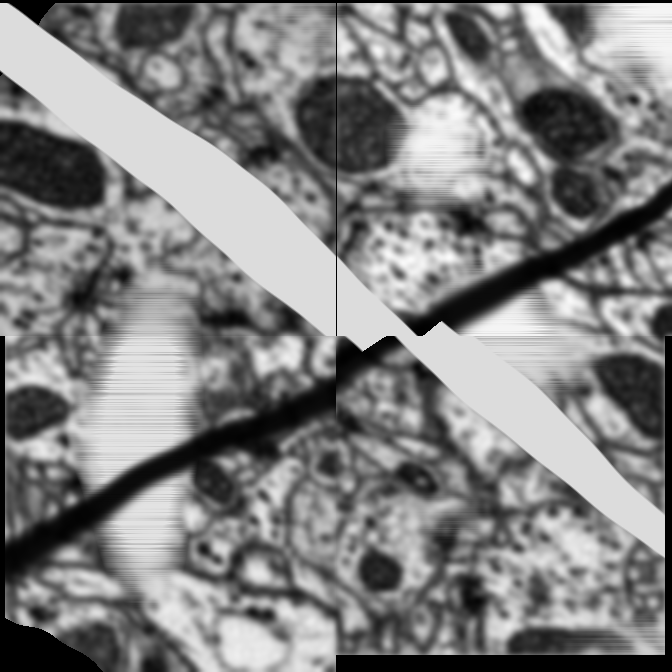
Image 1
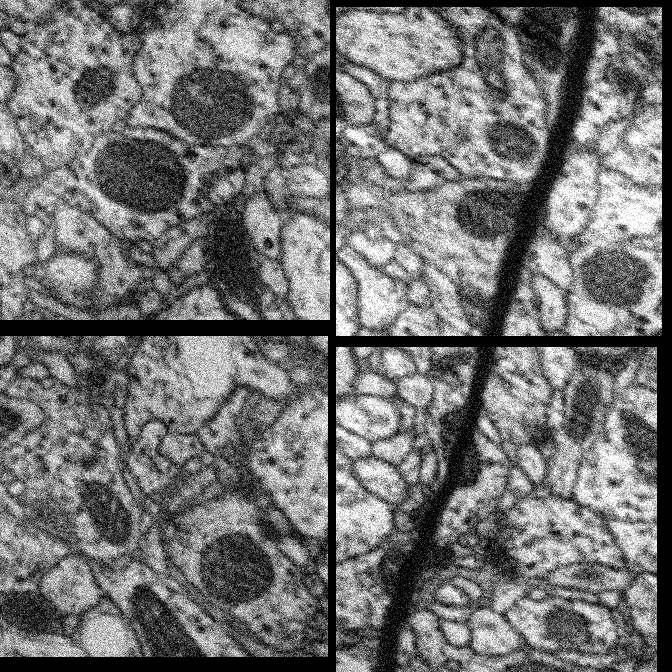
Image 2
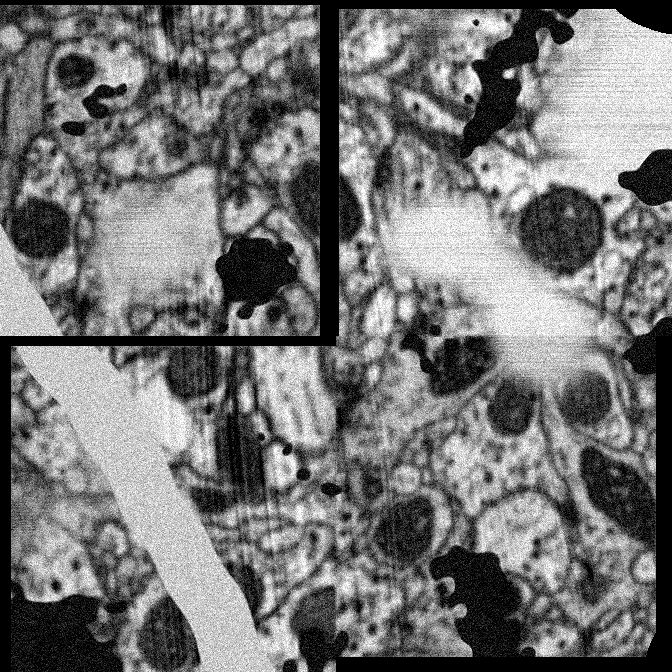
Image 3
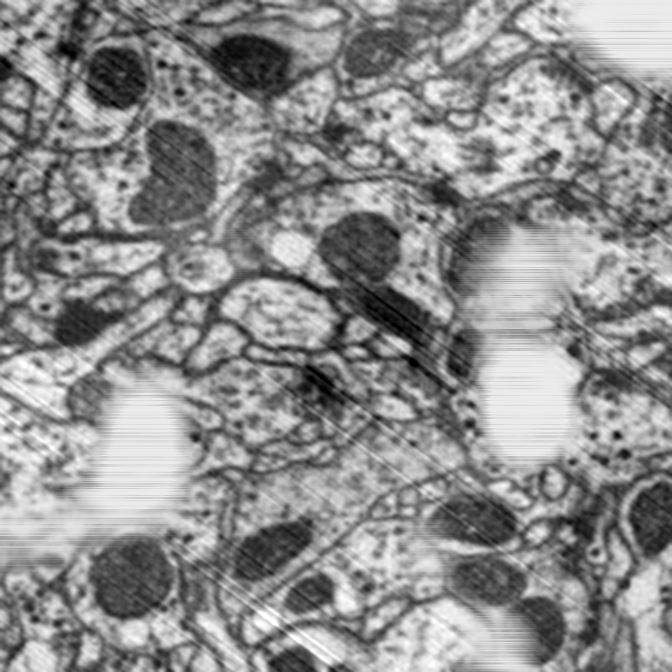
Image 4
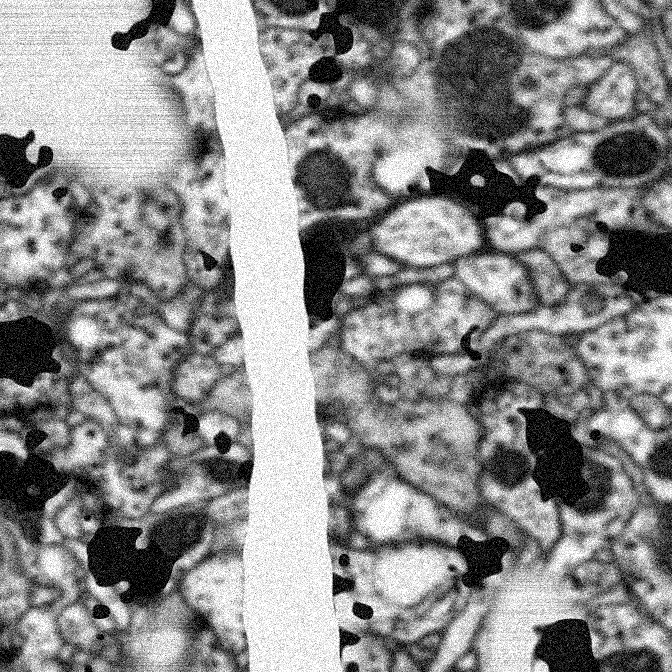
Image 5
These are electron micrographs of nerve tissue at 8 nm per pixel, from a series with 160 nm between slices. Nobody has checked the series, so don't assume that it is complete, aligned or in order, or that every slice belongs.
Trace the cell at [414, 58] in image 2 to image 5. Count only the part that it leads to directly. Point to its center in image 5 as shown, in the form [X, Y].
[410, 590]

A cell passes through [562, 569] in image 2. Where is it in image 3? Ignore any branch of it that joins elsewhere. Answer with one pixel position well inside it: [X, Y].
[256, 57]

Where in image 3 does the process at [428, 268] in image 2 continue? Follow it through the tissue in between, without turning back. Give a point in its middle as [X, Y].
[378, 320]

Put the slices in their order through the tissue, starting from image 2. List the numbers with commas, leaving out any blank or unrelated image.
2, 3, 4, 5, 1

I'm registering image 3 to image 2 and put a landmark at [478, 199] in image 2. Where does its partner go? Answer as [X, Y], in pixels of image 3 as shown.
[455, 385]

